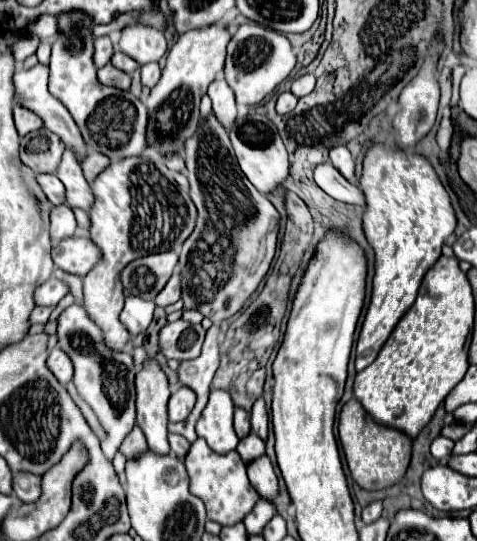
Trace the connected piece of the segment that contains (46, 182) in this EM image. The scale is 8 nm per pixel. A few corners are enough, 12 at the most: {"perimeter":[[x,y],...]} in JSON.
{"perimeter":[[39,174],[47,200],[55,206],[65,202],[65,188],[55,174]]}

